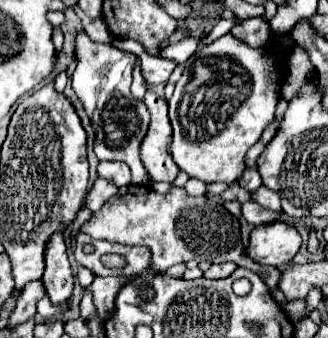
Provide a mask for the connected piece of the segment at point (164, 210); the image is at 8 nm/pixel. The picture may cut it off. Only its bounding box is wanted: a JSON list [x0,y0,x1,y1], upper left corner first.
[81,185,279,291]

